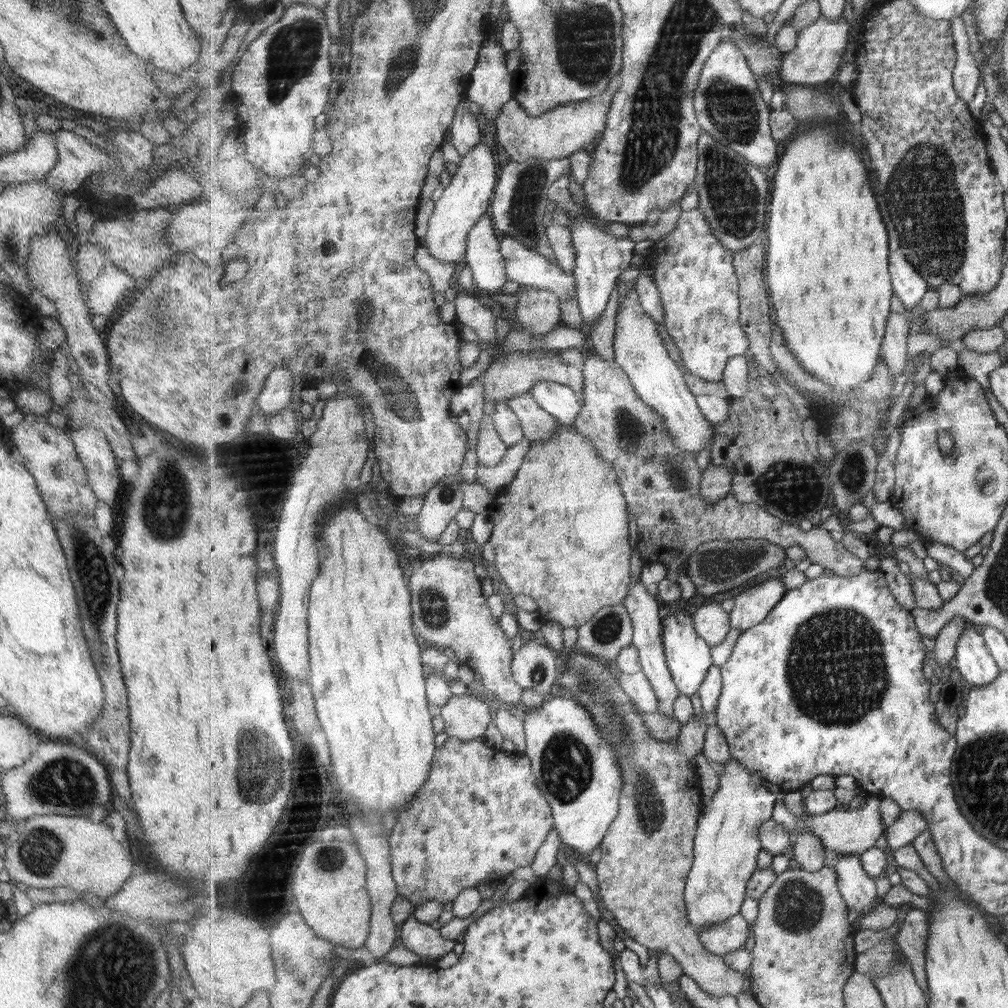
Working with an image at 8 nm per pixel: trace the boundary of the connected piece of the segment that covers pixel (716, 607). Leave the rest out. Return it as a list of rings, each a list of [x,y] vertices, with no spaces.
[[[719,603],[701,605],[693,614],[696,631],[712,647],[719,646],[732,631],[732,618]]]

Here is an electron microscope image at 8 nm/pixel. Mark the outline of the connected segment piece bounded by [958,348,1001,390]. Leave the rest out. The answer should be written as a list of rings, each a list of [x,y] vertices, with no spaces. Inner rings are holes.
[[[964,348],[958,358],[959,371],[962,374],[973,377],[985,390],[991,388],[991,372],[1001,366],[1001,360],[997,352],[981,354]]]

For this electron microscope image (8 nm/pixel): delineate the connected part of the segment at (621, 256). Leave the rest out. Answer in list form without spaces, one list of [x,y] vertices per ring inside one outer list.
[[[575,221],[571,223],[570,228],[573,233],[573,245],[577,251],[576,265],[572,274],[576,278],[578,304],[586,320],[586,330],[590,330],[601,316],[605,316],[605,310],[609,308],[611,300],[610,294],[618,288],[620,276],[632,266],[632,258],[635,255],[633,250],[637,244],[628,239],[619,240],[593,222]]]

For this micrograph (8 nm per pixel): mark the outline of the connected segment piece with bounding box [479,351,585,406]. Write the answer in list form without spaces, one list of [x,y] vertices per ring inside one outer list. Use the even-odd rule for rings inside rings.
[[[521,351],[505,353],[496,357],[495,361],[479,375],[485,383],[486,402],[495,404],[508,401],[510,398],[521,396],[531,390],[537,382],[551,380],[570,386],[577,393],[578,399],[584,404],[584,372],[580,364],[565,364],[561,355],[522,353]]]

